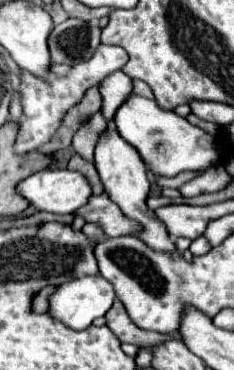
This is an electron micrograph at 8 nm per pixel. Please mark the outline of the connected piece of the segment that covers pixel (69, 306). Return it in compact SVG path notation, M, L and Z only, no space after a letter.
M103 276L71 280L51 296L49 314L73 330L85 330L95 318L107 314L115 300L115 286Z

